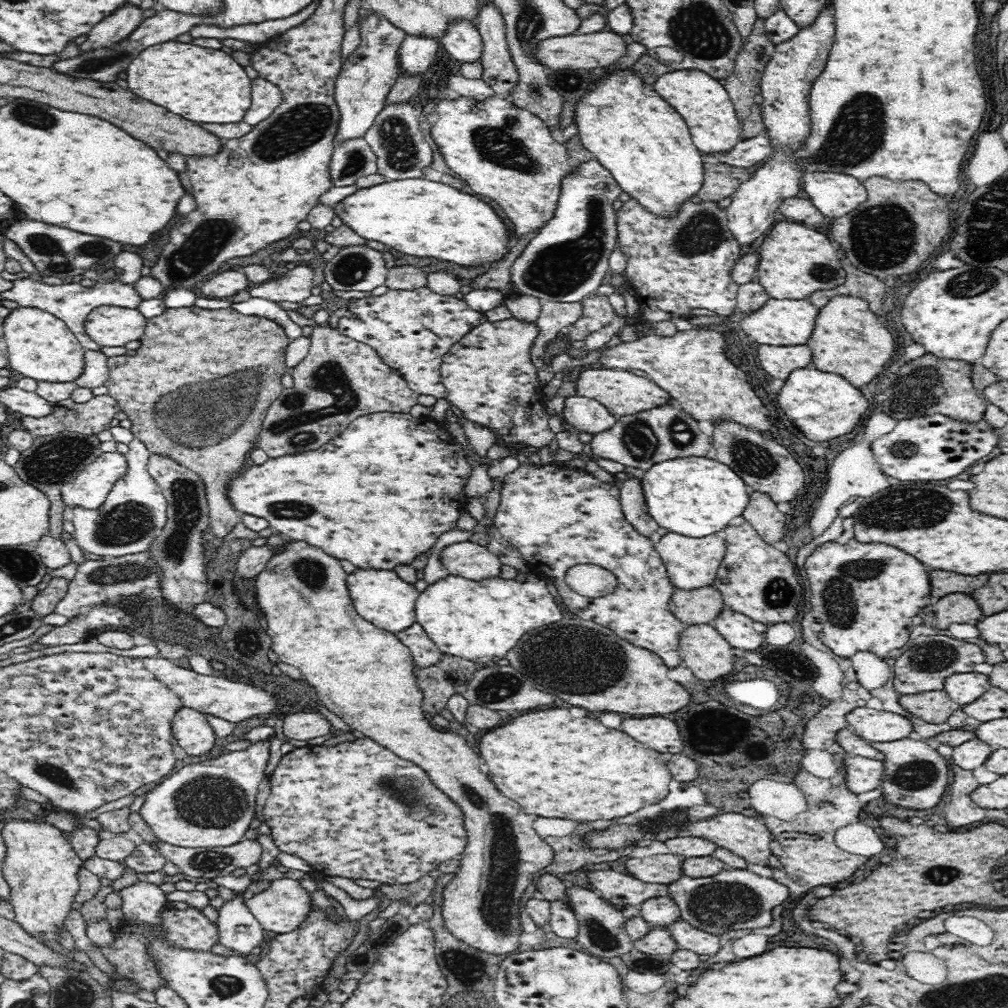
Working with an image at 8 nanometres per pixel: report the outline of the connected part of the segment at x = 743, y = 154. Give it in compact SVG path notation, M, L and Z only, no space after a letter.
M764 134L740 140L734 145L734 148L727 151L707 153L703 156L703 160L748 168L748 166L754 166L755 164L763 164L770 153L770 139Z

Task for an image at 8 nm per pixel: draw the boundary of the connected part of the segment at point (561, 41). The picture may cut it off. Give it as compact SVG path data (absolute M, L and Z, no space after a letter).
M594 32L593 34L572 34L567 36L548 37L547 40L540 41L536 48L530 52L532 59L540 65L551 70L593 70L596 68L606 68L615 64L627 54L627 44L622 35L609 32Z

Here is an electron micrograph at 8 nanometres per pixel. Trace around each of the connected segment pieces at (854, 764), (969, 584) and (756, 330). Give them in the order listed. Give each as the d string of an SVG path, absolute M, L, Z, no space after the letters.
M844 756L842 760L843 782L850 791L856 794L876 790L882 780L882 761L866 758L864 756Z
M930 572L932 578L932 596L946 596L952 592L964 592L964 594L972 594L976 588L984 586L986 580L990 578L988 574L980 574L980 576L962 576L956 572Z
M769 297L768 302L748 314L739 314L742 330L758 345L806 345L814 328L819 308L808 300L794 300L792 297Z

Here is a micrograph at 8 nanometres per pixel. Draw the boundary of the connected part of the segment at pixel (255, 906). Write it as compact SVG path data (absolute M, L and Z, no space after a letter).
M281 878L247 901L249 911L264 930L282 934L298 928L310 912L312 899L298 881Z

